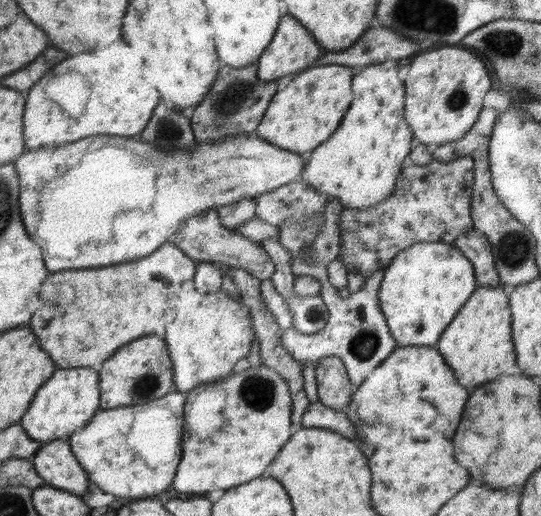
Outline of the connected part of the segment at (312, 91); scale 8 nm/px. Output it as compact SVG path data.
M339 64L310 66L294 74L292 82L284 90L279 88L272 95L271 102L268 103L267 110L260 119L256 136L278 148L301 156L307 155L334 132L340 118L348 109L352 100L352 90L350 90L352 75L351 68Z

